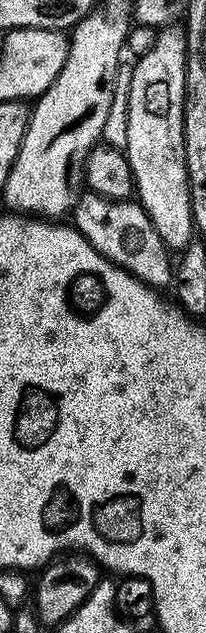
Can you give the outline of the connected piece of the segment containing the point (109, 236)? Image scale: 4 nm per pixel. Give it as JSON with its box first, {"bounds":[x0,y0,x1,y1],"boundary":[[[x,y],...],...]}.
{"bounds":[70,191,174,289],"boundary":[[[91,191],[85,194],[73,204],[70,213],[73,227],[82,232],[98,253],[149,287],[164,289],[167,284],[169,286],[174,279],[169,248],[140,203],[132,199],[112,200]]]}

